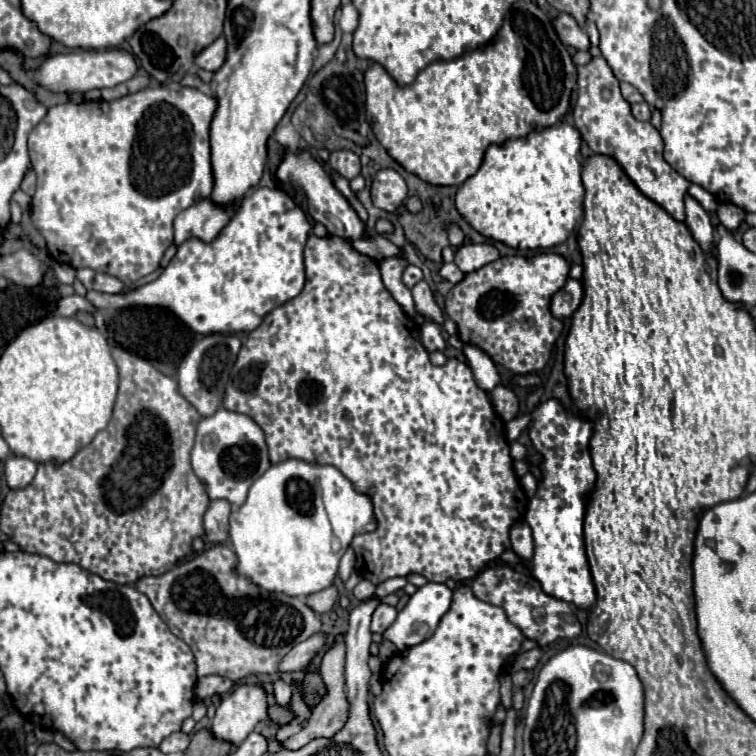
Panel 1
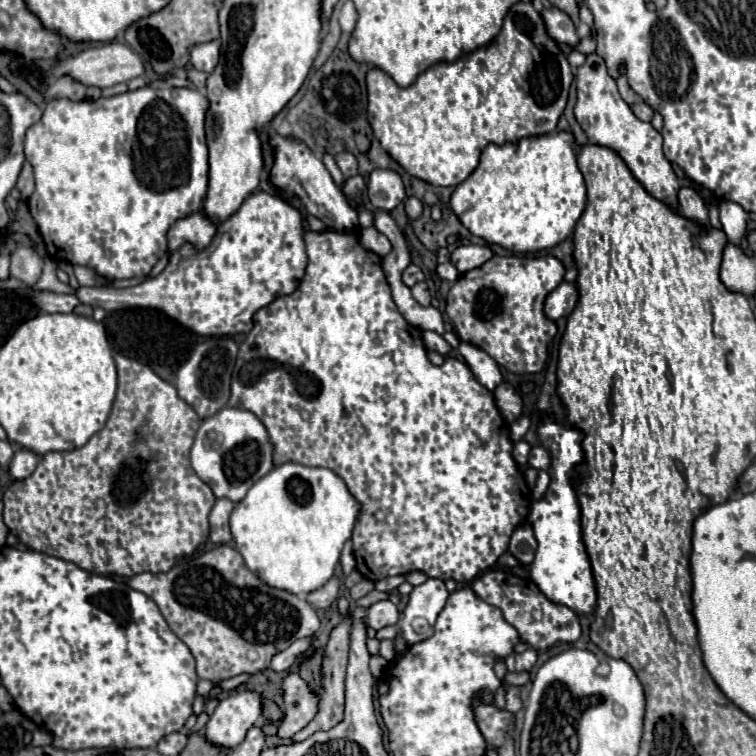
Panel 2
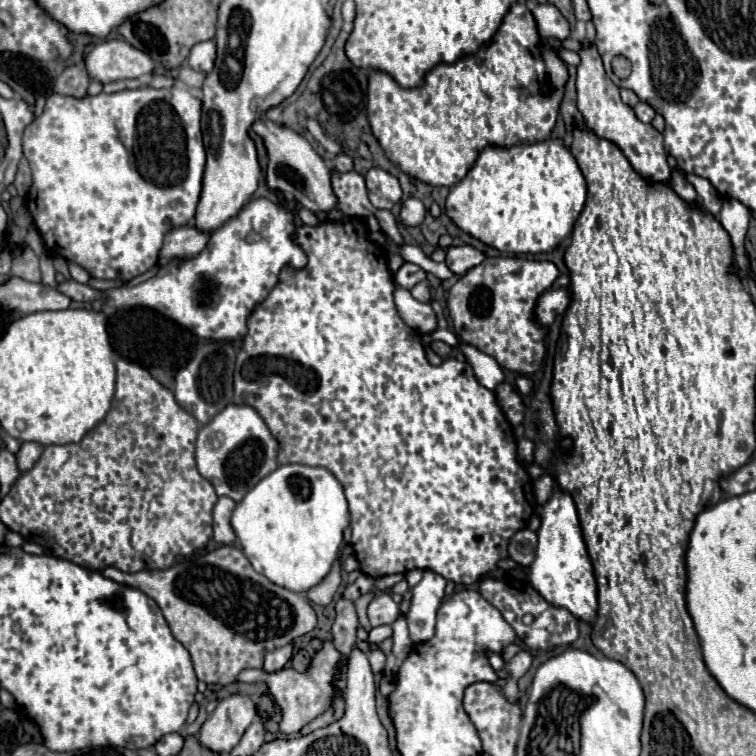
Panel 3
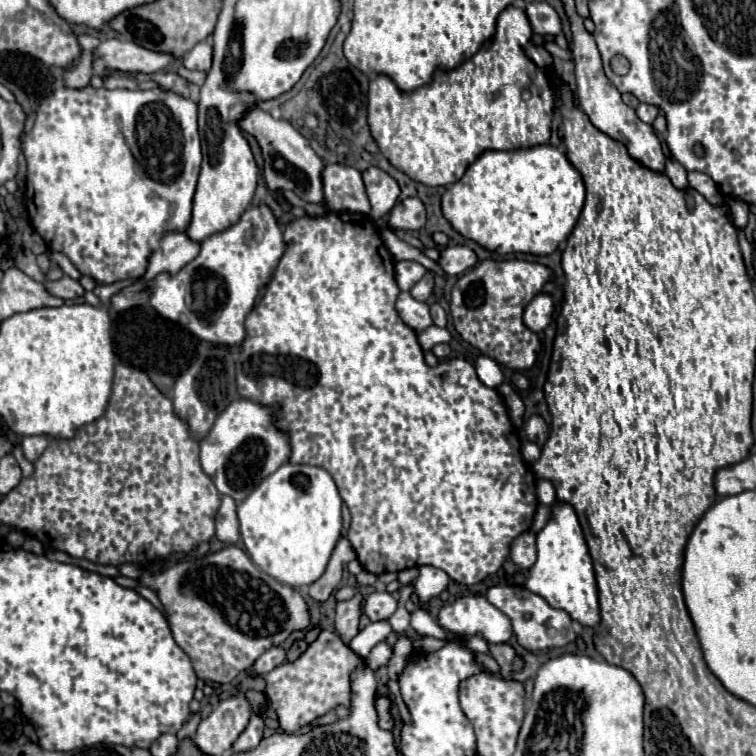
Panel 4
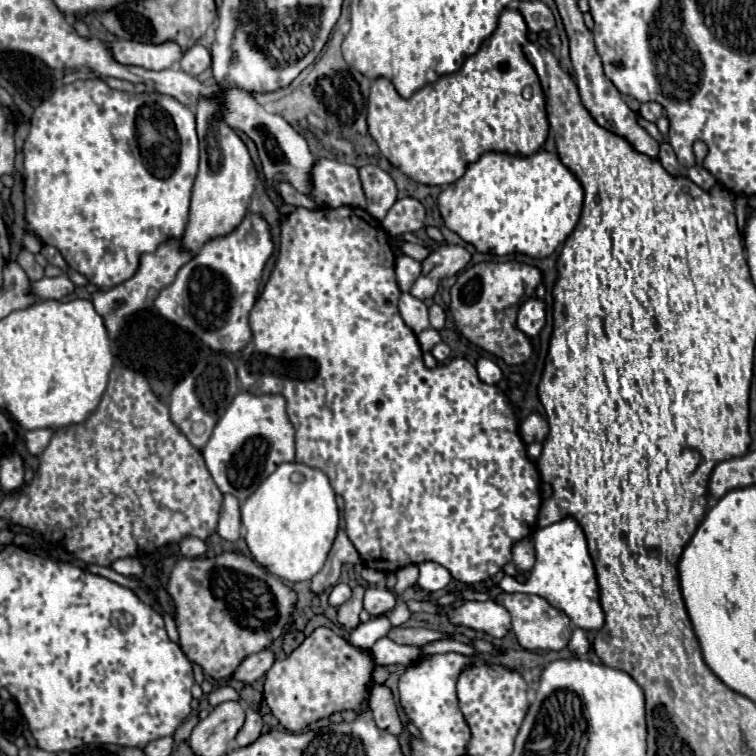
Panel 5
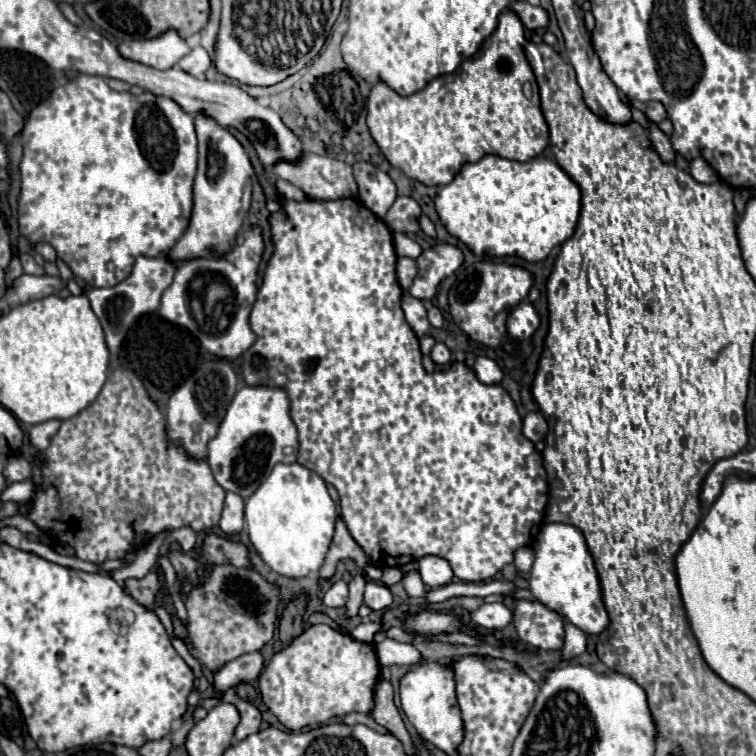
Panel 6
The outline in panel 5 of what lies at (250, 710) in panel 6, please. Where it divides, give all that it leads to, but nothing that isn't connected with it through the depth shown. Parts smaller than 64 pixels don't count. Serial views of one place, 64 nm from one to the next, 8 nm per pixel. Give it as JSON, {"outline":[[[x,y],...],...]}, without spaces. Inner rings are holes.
{"outline":[[[248,708],[246,710],[246,722],[244,722],[244,726],[240,728],[240,732],[236,734],[236,738],[234,738],[234,742],[238,744],[238,746],[246,746],[248,742],[254,742],[258,736],[260,736],[260,732],[262,732],[262,716],[256,712],[256,710],[252,710],[252,708]]]}

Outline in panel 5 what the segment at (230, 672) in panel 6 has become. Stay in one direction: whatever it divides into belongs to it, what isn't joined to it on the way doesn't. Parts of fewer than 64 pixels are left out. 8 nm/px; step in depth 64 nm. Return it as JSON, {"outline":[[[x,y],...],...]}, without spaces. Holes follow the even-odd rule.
{"outline":[[[262,650],[262,652],[250,654],[250,656],[246,656],[246,658],[238,664],[238,668],[234,670],[234,674],[232,674],[230,678],[240,680],[240,682],[244,682],[244,684],[252,684],[254,680],[262,678],[262,676],[270,670],[270,666],[272,666],[274,660],[276,660],[276,658],[274,658],[274,654],[272,654],[270,650]]]}

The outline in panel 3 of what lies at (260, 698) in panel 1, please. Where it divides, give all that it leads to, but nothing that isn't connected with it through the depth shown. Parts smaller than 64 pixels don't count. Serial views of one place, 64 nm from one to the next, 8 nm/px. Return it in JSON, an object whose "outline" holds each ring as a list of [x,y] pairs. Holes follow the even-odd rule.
{"outline":[[[234,694],[218,702],[216,710],[200,728],[200,744],[216,754],[228,754],[240,742],[244,730],[256,718],[256,706],[250,696]]]}

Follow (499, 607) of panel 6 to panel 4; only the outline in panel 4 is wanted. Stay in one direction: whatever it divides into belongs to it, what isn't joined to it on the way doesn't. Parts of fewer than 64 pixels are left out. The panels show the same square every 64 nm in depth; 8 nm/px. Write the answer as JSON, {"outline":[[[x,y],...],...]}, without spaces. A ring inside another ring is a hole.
{"outline":[[[466,596],[444,604],[438,624],[458,636],[480,634],[490,644],[504,644],[512,636],[510,618],[484,596]]]}

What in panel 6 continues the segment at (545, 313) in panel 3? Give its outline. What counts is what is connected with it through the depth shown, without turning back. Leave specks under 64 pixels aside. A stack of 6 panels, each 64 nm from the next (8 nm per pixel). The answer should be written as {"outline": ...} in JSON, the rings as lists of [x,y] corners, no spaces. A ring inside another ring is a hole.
{"outline":[[[520,302],[506,318],[506,332],[514,340],[530,338],[540,324],[540,318],[530,302]]]}

